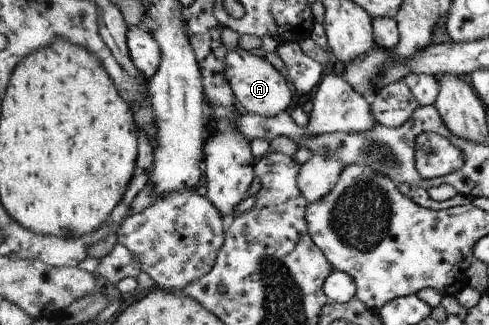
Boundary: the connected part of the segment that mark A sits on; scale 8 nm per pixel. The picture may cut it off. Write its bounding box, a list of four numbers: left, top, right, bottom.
[224,47,292,117]

